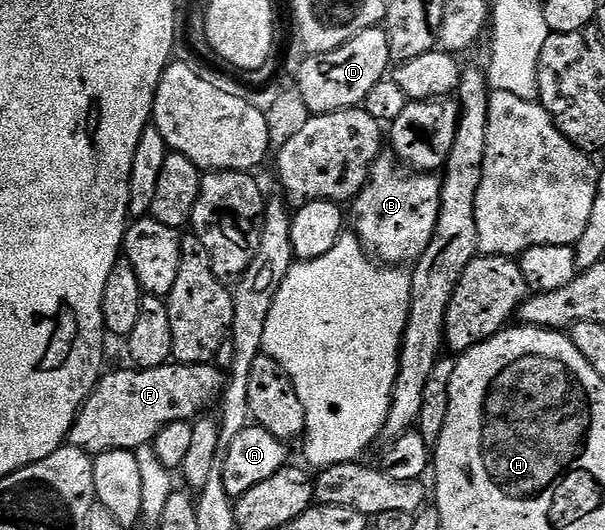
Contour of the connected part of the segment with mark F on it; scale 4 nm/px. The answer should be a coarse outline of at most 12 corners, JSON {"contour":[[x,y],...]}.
{"contour":[[213,363],[102,374],[69,431],[136,451],[221,398]]}

